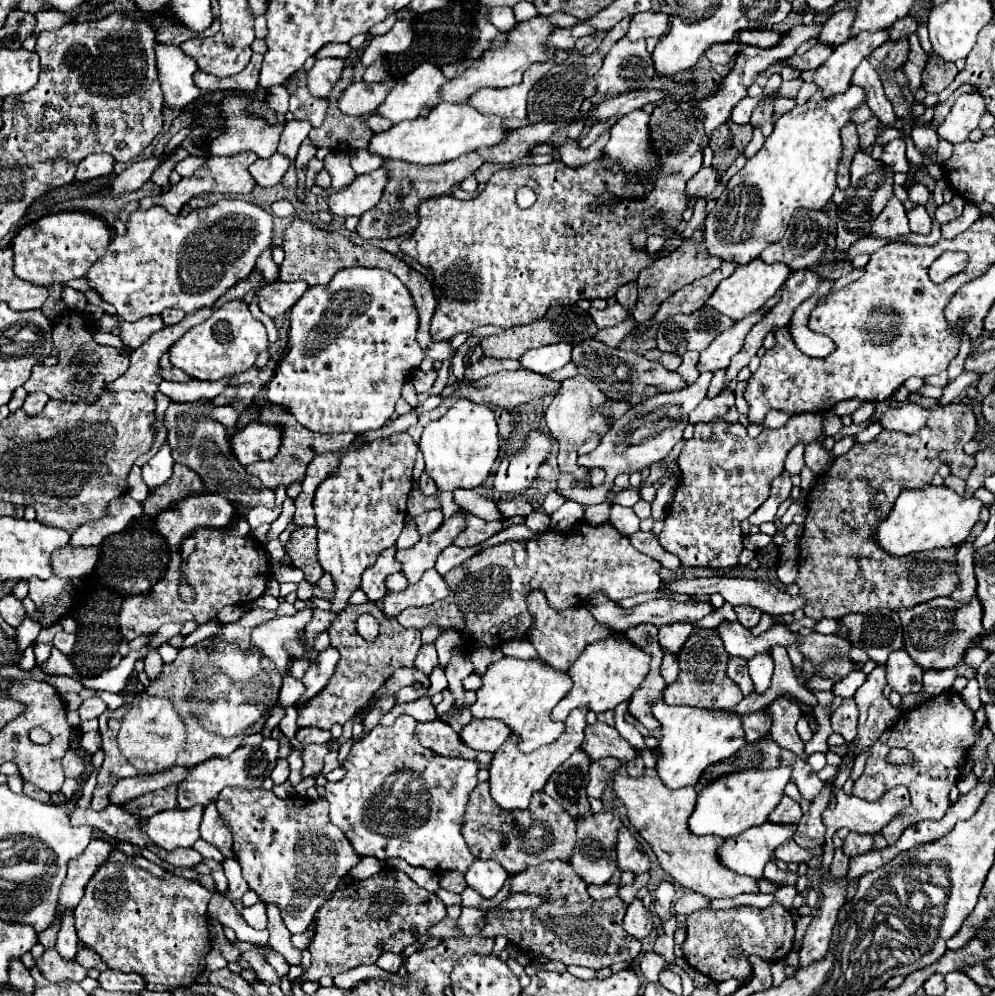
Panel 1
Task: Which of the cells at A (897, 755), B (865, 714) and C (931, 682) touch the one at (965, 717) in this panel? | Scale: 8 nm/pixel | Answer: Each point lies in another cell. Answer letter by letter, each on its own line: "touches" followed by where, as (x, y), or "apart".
A: touches (899, 765)
B: touches (886, 731)
C: touches (940, 693)

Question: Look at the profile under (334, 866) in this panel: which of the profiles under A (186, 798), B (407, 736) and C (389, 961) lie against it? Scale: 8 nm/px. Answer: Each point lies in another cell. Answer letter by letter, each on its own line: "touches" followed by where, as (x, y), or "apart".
A: touches (236, 787)
B: touches (340, 828)
C: apart

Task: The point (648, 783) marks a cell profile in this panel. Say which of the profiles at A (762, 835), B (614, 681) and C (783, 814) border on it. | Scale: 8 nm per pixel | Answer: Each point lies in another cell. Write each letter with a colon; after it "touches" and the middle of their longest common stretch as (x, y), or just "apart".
A: touches (730, 868)
B: apart
C: apart

